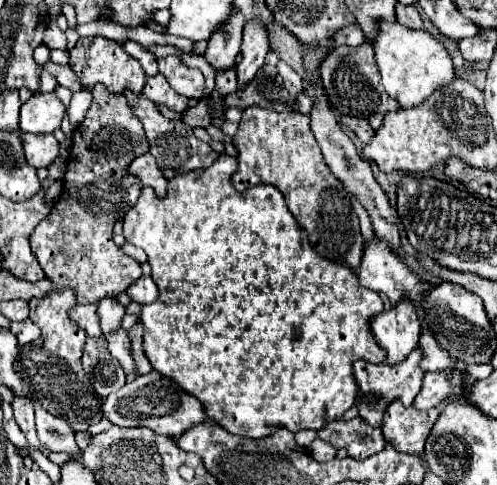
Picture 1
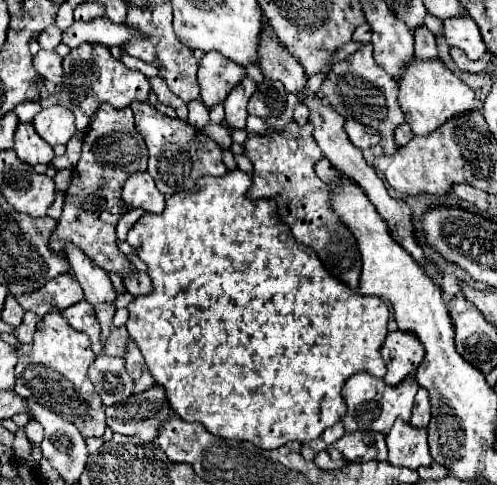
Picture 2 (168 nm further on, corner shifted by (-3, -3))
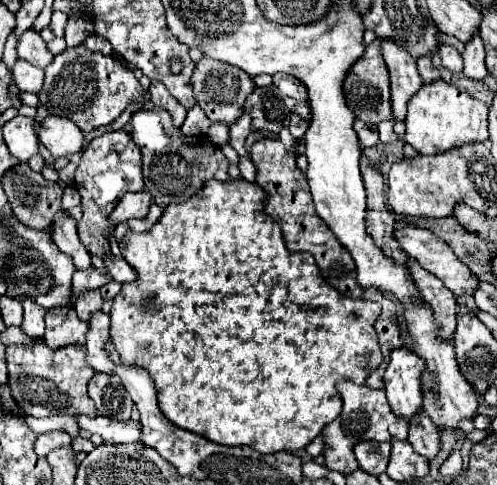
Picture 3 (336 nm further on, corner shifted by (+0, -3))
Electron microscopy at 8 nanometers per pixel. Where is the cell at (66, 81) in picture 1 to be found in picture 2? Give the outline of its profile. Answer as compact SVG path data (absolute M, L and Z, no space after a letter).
M40 50L34 56L34 68L42 78L46 78L46 80L50 80L54 84L62 82L62 58L56 52Z

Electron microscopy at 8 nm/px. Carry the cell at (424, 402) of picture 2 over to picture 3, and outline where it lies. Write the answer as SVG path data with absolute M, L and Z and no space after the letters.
M423 414L419 416L419 424L411 424L409 426L409 438L411 446L415 448L417 454L425 456L425 458L435 458L437 450L439 450L439 432L437 426Z

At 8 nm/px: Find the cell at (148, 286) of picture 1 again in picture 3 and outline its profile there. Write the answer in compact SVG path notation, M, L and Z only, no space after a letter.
M107 256L107 258L105 258L105 266L107 266L111 278L117 280L117 282L121 282L121 284L135 280L135 270L133 270L133 268L123 260L123 258Z

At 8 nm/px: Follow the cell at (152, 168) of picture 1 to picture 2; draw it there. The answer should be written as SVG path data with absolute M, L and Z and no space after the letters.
M142 172L138 176L130 176L122 188L122 200L128 208L144 208L146 212L160 214L164 210L164 194L156 188L152 176Z

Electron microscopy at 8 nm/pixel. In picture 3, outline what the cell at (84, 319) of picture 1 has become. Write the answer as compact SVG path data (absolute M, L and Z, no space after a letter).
M51 308L45 316L45 344L51 348L61 348L67 344L85 344L85 334L89 324L83 322L75 308L71 312L63 312L63 308Z

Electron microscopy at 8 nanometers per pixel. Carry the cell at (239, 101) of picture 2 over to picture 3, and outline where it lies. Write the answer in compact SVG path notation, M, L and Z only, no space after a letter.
M247 110L241 112L239 120L229 126L229 144L237 150L239 156L247 156L245 150L245 138L251 134L251 116L247 116Z

